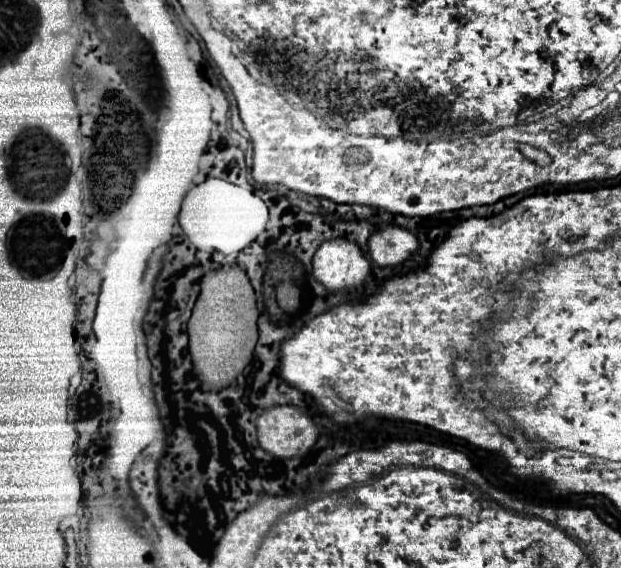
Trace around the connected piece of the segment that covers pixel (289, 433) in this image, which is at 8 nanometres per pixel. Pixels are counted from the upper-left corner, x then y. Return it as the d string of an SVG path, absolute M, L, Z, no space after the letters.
M292 405L266 409L266 413L258 417L256 425L260 447L278 459L306 455L318 437L318 429L312 419Z

